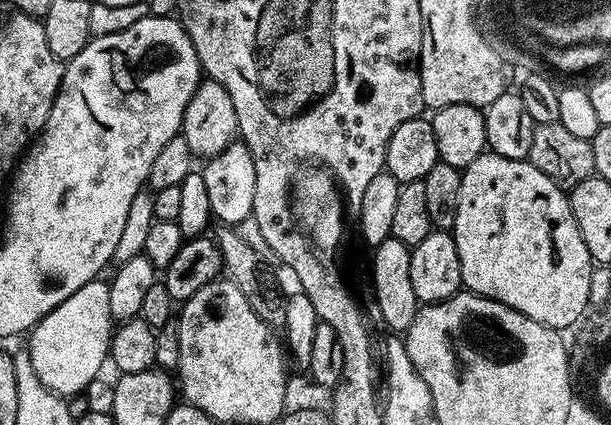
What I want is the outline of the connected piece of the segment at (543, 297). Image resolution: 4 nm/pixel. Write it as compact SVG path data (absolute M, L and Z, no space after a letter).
M488 151L481 153L479 159L475 159L475 163L468 165L462 172L461 186L459 187L459 215L455 215L455 227L451 232L455 239L455 247L459 251L461 283L468 292L495 299L531 319L535 319L535 323L543 323L558 331L565 331L568 325L575 324L584 315L585 309L590 308L589 296L595 285L591 281L591 275L595 268L595 262L587 251L587 243L583 243L583 235L579 235L579 227L575 223L575 215L569 206L566 190L556 185L551 179L547 179L547 175L543 175L543 171L539 171L539 167L532 165L529 160L503 159L503 155L495 155Z

